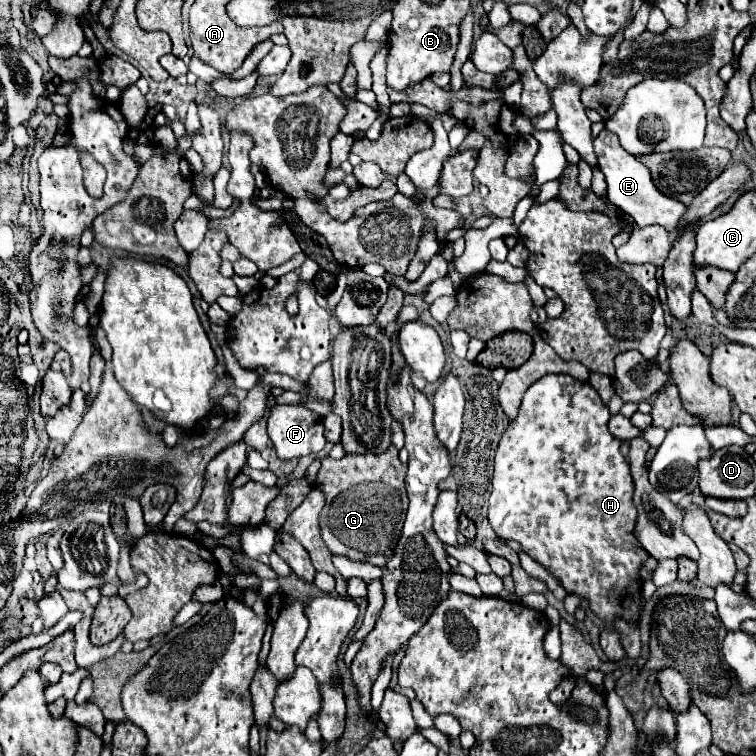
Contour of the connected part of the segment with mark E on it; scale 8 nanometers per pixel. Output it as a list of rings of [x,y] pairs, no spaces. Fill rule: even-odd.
[[[606,128],[594,140],[594,150],[596,150],[596,156],[598,156],[600,170],[604,172],[606,182],[608,182],[608,200],[610,200],[610,204],[614,204],[622,212],[630,214],[634,218],[636,226],[640,226],[640,228],[650,226],[650,224],[660,224],[668,232],[672,232],[676,228],[680,216],[684,214],[686,206],[682,202],[676,202],[674,198],[668,198],[666,194],[660,194],[660,190],[656,190],[654,182],[652,182],[650,170],[636,156],[628,154],[620,146],[618,138],[614,134],[610,134]]]

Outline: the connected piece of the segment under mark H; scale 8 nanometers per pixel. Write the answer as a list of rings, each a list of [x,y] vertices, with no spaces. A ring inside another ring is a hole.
[[[548,374],[540,380],[536,380],[524,394],[518,416],[508,424],[506,432],[502,434],[498,446],[496,446],[496,454],[494,454],[494,472],[492,472],[492,494],[490,494],[490,506],[488,506],[488,520],[492,530],[496,532],[498,538],[508,538],[508,540],[516,540],[522,546],[522,552],[528,554],[530,558],[534,558],[538,564],[542,564],[562,586],[568,594],[580,596],[588,602],[590,610],[604,620],[606,624],[612,624],[616,618],[624,618],[626,622],[638,624],[640,622],[640,612],[642,612],[642,580],[640,580],[640,568],[642,564],[650,558],[650,554],[644,550],[644,546],[640,546],[640,542],[636,542],[634,536],[634,528],[636,528],[636,506],[632,502],[632,494],[634,494],[634,482],[632,482],[632,474],[630,474],[630,466],[626,456],[620,452],[620,444],[622,440],[614,438],[608,430],[608,420],[610,420],[610,412],[608,406],[602,402],[602,398],[598,396],[598,392],[590,386],[590,382],[576,382],[576,378],[572,378],[570,374]]]

